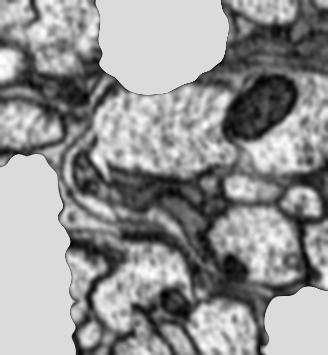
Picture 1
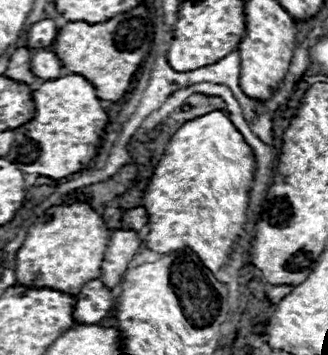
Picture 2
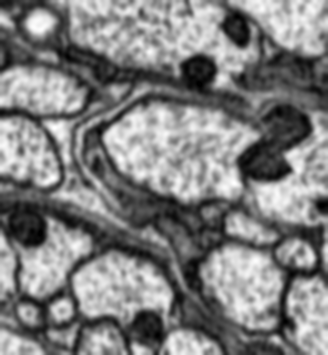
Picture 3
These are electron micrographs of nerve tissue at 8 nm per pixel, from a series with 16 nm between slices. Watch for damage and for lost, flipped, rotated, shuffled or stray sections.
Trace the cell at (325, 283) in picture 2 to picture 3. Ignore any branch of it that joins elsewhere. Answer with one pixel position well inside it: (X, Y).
(293, 10)

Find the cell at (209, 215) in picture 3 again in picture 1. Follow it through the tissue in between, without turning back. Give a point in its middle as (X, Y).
(210, 183)

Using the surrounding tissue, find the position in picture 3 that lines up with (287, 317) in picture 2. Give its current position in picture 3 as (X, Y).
(293, 40)

